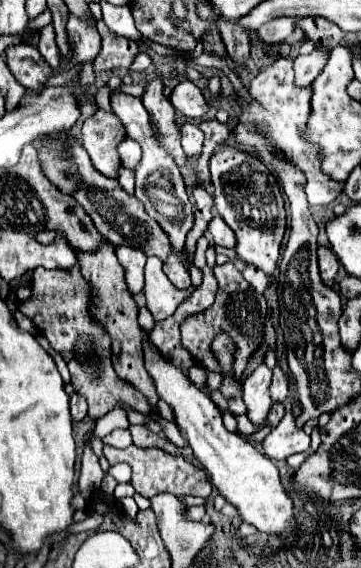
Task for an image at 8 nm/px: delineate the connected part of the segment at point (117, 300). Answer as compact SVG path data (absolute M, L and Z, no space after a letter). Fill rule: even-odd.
M104 243L100 245L98 253L76 251L76 255L80 261L80 269L84 273L84 279L88 279L94 293L94 299L90 303L90 313L94 315L96 321L100 321L100 325L108 329L112 337L112 351L114 351L112 361L114 361L114 369L118 377L132 383L148 399L150 413L158 415L158 393L156 393L156 387L152 385L152 377L148 375L144 367L144 339L146 339L144 333L146 331L138 325L138 305L132 293L128 291L124 269L114 255L114 247L110 243Z

